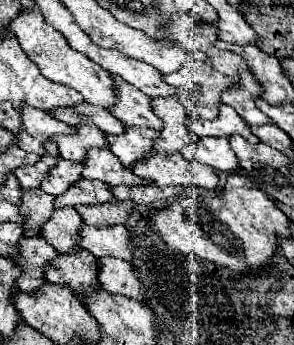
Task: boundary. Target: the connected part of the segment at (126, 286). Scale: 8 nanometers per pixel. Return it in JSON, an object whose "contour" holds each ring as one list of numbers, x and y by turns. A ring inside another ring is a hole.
{"contour":[[113,257,99,259,97,281,109,293,127,295,141,303,145,299,145,289,137,277,137,271,133,271,133,267,123,259,113,259]]}

